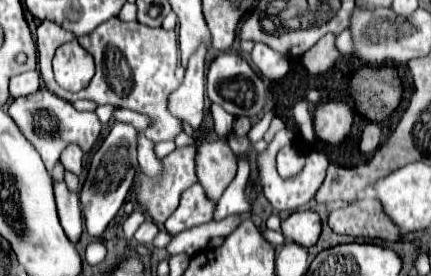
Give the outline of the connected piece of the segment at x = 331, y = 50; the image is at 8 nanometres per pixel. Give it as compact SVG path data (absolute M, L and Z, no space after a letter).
M326 34L302 56L302 65L309 73L320 74L331 68L338 56L340 52L334 48L334 34Z

